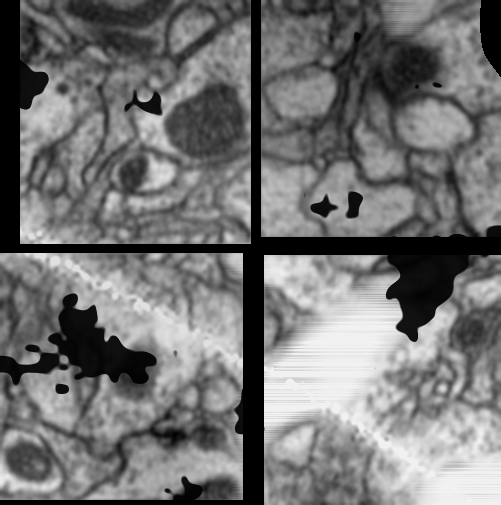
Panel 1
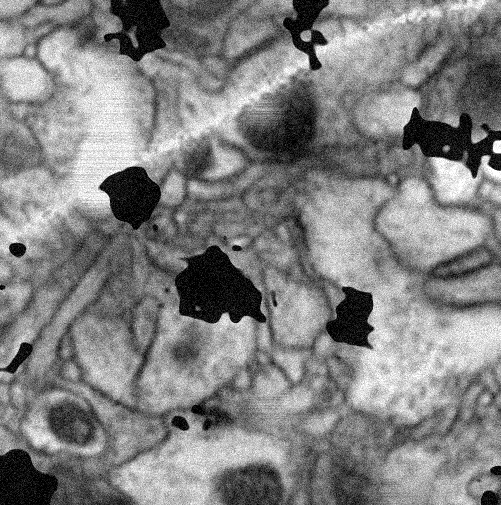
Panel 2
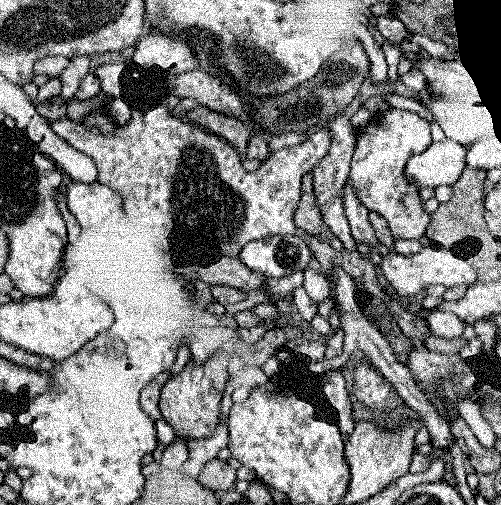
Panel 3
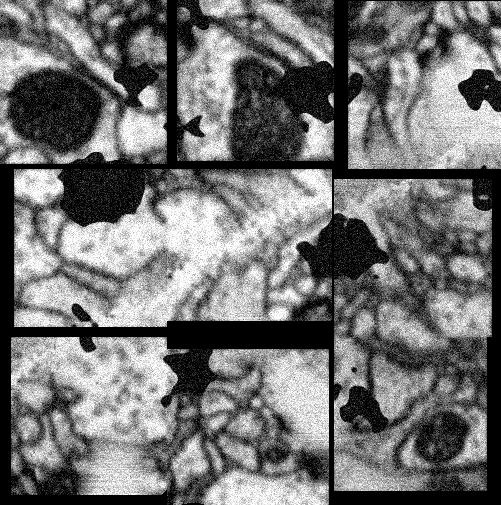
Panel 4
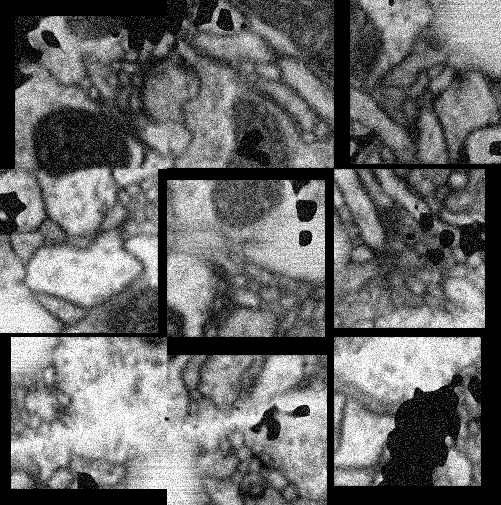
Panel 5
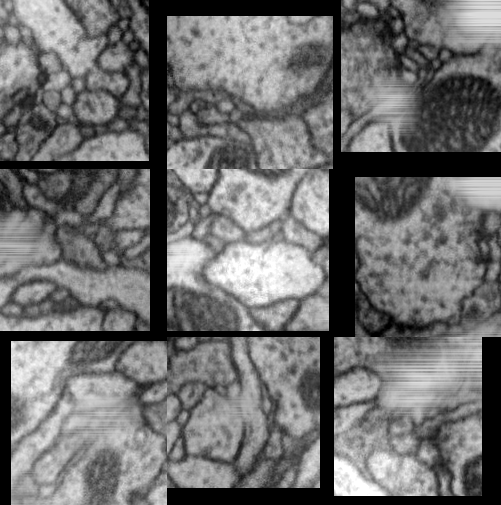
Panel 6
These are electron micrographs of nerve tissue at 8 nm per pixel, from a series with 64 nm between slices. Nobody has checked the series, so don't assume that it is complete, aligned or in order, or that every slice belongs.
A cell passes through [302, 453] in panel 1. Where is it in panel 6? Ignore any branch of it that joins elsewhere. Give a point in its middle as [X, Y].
[418, 242]

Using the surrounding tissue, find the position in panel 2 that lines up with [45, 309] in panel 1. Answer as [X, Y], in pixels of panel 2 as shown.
[106, 275]

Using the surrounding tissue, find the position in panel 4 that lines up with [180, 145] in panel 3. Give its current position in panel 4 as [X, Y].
[243, 66]

